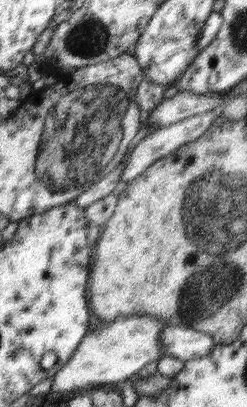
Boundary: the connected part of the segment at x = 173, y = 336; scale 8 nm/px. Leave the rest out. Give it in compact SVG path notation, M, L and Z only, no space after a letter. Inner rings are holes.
M166 325L160 342L164 356L176 357L184 362L196 357L205 357L217 346L209 333L177 325Z

